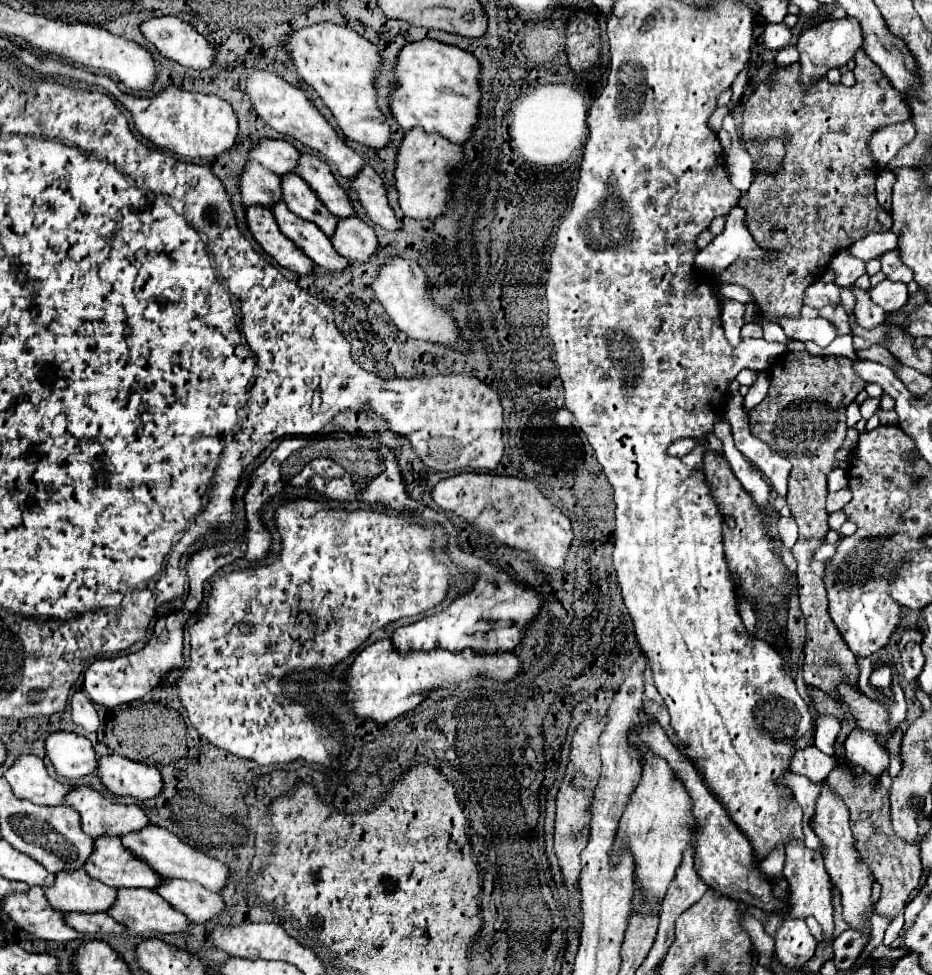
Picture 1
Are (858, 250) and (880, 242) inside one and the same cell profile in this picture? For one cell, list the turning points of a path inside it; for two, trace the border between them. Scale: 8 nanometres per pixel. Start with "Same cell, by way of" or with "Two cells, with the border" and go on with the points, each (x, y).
Same cell, by way of (869, 245)

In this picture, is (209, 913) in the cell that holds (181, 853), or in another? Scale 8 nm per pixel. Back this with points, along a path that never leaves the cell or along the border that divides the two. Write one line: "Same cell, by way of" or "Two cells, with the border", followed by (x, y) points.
Two cells, with the border (163, 879), (184, 879), (185, 881), (200, 883), (201, 885), (203, 885), (203, 887), (206, 887), (211, 891), (220, 892)

